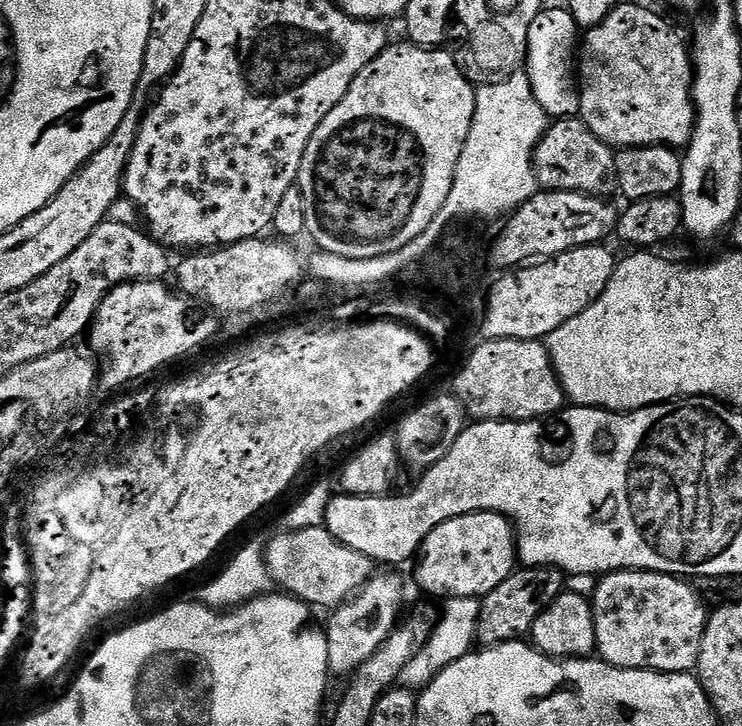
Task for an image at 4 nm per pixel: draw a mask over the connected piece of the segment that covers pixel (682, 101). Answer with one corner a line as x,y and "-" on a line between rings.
622,2
598,26
587,29
583,33
582,43
578,48
578,87
580,90
580,114
579,119
583,120
586,127
598,138
602,138
613,149
623,150
625,148
645,148
651,144
663,144
677,150
687,149
692,142
692,132
696,129
696,105
692,98
692,82
694,79
694,60
690,55
690,48
684,45
684,40
659,16
640,4
628,4

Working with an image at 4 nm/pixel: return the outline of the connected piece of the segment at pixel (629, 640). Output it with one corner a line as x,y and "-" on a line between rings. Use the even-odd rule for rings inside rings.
621,570
599,577
596,593
591,593
594,630
599,659
616,668
642,668
645,672
691,673
695,669
702,638
708,625
709,609
704,609
700,596
687,579
667,576
664,572

